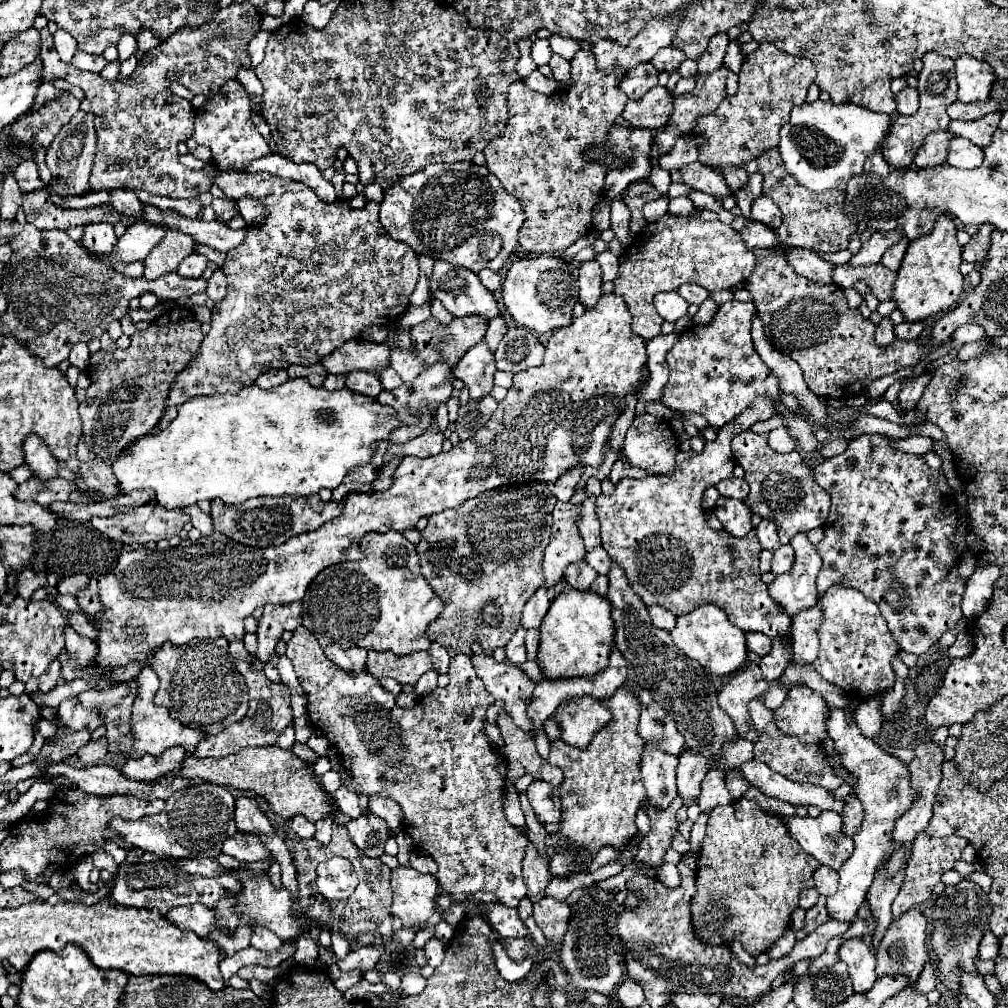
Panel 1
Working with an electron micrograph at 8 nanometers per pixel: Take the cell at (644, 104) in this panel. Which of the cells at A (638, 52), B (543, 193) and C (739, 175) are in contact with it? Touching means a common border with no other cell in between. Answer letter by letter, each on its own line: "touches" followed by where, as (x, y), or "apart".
A: apart
B: touches (624, 107)
C: apart

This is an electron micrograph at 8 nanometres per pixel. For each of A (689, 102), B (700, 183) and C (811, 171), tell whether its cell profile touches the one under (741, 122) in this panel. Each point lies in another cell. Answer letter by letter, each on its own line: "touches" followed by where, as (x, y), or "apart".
A: touches (706, 114)
B: touches (708, 165)
C: touches (787, 122)

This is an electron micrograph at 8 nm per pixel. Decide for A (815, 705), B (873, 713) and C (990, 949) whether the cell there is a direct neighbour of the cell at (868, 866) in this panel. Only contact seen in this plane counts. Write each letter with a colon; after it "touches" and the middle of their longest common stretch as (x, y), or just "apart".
A: touches (825, 722)
B: touches (859, 728)
C: apart

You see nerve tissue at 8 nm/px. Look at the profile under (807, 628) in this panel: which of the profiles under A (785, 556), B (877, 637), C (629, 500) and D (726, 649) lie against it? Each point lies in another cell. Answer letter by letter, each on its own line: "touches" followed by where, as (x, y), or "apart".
A: apart
B: touches (817, 634)
C: touches (790, 627)
D: apart

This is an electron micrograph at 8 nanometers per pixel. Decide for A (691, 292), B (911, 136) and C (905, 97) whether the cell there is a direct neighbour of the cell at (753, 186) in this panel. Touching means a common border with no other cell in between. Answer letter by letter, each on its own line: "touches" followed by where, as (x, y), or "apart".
A: apart
B: apart
C: apart

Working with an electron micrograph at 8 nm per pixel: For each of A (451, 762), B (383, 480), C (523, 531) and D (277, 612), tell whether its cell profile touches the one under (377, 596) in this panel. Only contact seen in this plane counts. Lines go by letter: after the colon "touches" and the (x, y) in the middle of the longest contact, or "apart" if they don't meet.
A: touches (313, 634)
B: apart
C: touches (433, 591)
D: touches (302, 612)

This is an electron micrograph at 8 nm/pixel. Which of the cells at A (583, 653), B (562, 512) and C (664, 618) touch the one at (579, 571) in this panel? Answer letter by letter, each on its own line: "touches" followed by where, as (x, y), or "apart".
A: touches (578, 589)
B: touches (570, 564)
C: apart

